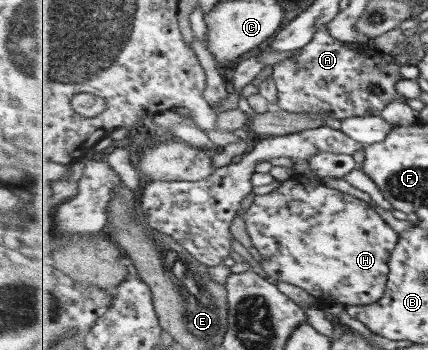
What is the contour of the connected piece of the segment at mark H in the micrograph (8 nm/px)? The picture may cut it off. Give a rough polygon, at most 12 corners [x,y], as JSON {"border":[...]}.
{"border":[[286,179],[240,214],[263,271],[322,303],[384,297],[378,211]]}

